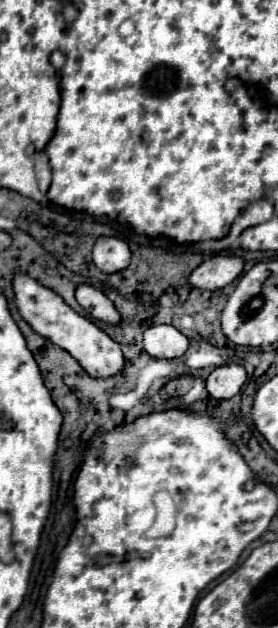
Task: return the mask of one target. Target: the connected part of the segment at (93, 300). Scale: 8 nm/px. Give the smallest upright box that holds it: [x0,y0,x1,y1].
[75,284,123,326]

